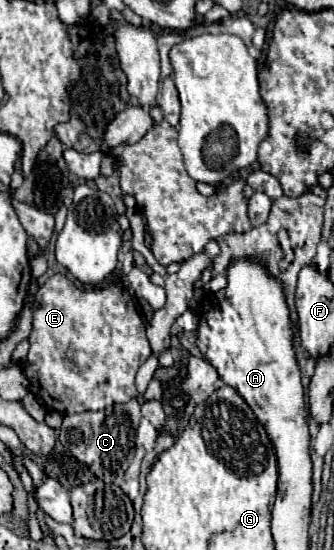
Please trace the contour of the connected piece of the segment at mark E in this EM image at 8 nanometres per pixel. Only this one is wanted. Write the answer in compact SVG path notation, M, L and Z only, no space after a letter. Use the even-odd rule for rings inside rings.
M62 273L52 275L36 293L34 321L30 333L30 351L22 363L24 375L30 381L30 391L52 411L62 415L74 415L82 411L97 411L118 403L128 403L138 397L134 377L138 367L150 357L150 343L146 339L146 325L136 311L136 301L126 287L112 281L92 287L76 285ZM76 351L84 351L92 357L88 369L78 369L72 361Z

